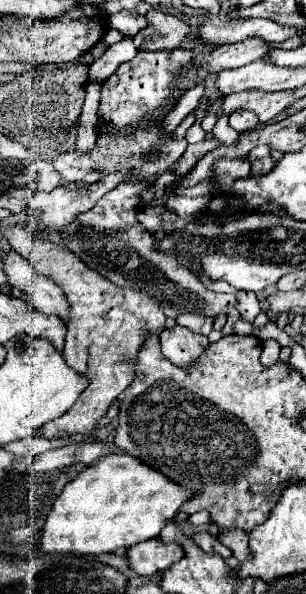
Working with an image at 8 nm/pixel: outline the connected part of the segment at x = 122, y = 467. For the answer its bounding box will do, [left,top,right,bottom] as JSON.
[40,454,188,554]

